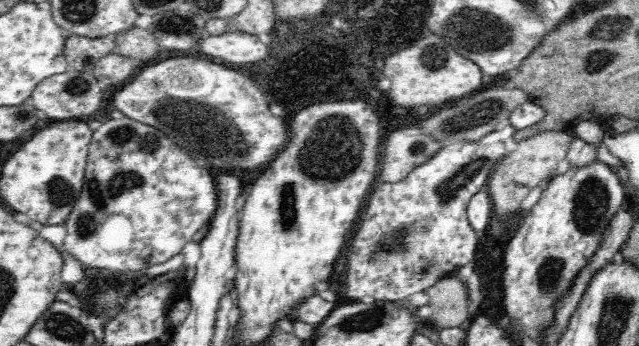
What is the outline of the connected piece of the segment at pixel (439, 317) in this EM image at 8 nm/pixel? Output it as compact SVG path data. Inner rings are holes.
M439 279L435 285L423 290L429 296L427 303L417 307L422 312L424 325L431 330L459 327L471 318L465 286L444 283Z

